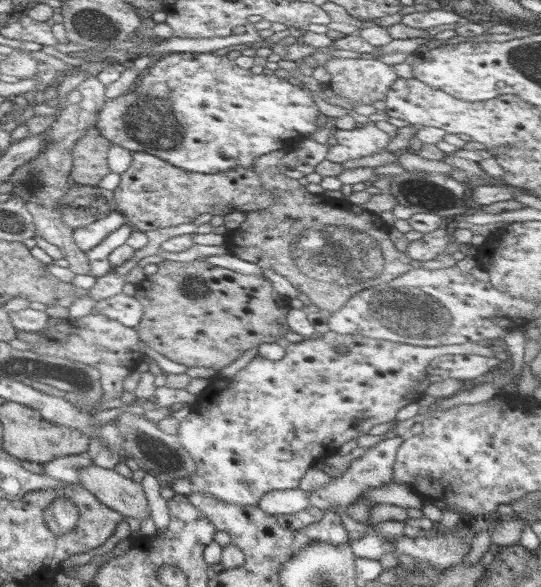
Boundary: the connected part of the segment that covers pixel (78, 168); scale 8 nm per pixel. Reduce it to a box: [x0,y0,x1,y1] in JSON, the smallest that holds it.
[70,128,110,186]

